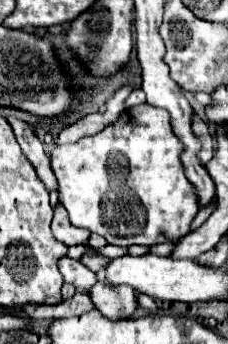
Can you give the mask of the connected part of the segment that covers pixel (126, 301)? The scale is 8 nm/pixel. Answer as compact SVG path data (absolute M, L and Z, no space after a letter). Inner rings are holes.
M99 277L99 281L95 283L95 289L91 289L89 295L93 297L95 307L103 313L103 317L109 317L113 321L129 319L139 309L135 289L127 285L121 285L121 287L107 285L103 277Z

